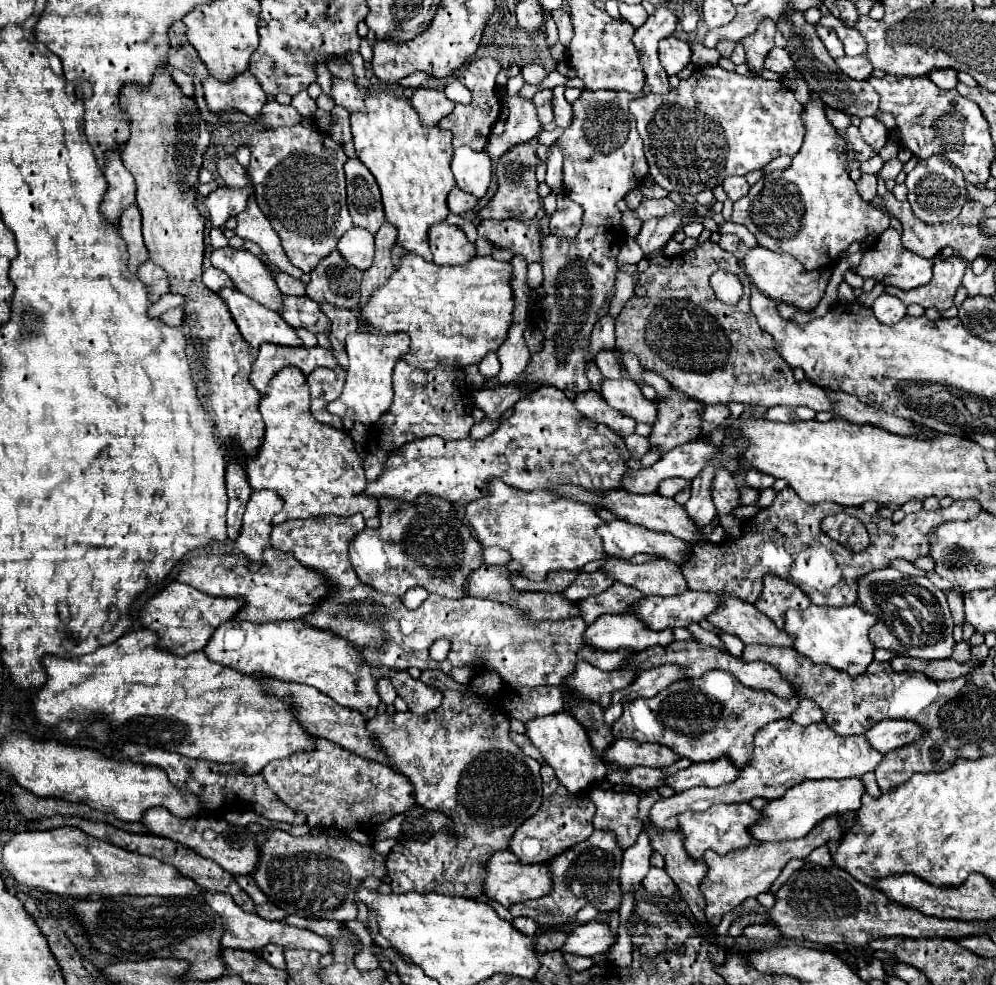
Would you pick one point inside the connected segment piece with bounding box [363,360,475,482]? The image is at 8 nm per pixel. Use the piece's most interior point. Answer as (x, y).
(435, 403)

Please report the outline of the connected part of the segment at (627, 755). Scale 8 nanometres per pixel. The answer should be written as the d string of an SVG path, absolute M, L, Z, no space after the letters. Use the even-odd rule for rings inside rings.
M619 738L605 750L605 762L617 766L651 766L665 768L681 756L661 744L641 744L637 740ZM665 764L665 766L663 766Z

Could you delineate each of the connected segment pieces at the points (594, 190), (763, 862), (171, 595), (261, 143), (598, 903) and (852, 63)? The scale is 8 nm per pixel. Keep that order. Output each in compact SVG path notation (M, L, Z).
M657 8L653 16L647 18L647 22L635 30L633 34L633 44L637 46L637 54L641 54L641 68L645 72L645 86L641 92L635 96L629 92L619 92L619 90L583 90L581 96L573 102L573 122L571 126L563 132L563 136L557 140L561 146L561 152L565 156L563 162L563 190L565 194L577 202L583 208L583 218L581 218L581 230L575 238L559 238L549 234L545 240L541 240L541 252L543 252L543 290L545 296L537 300L533 308L533 318L537 324L541 324L543 336L545 336L545 346L541 352L531 356L531 362L527 370L523 372L527 380L543 380L545 384L557 386L559 390L575 390L583 392L589 390L589 380L585 378L585 356L587 356L587 346L589 346L589 336L591 330L601 318L603 312L609 310L609 302L613 298L613 286L615 286L615 274L617 274L617 254L621 248L621 242L625 240L623 234L623 222L621 222L621 212L617 210L617 202L627 196L633 188L641 186L643 178L649 172L649 166L643 156L643 144L639 142L639 134L633 122L633 114L629 112L629 102L635 100L637 96L645 94L665 94L671 90L667 74L657 58L657 44L661 38L667 38L675 32L677 18L669 8Z
M833 814L833 818L825 818L825 822L819 822L805 838L801 840L785 840L785 842L763 842L763 844L753 844L747 848L737 848L725 856L719 856L715 852L707 852L703 862L709 864L709 872L701 884L701 890L707 900L705 912L715 918L715 926L721 922L721 918L731 912L735 906L739 906L747 898L755 898L761 892L769 892L785 864L793 858L807 858L815 848L839 840L843 836L841 830L841 814Z
M173 582L145 604L141 612L141 622L145 628L151 628L159 636L159 646L163 650L169 650L177 656L185 656L203 650L203 646L207 646L209 638L213 636L217 624L231 620L243 604L245 602L241 602L239 598L215 598L189 584Z
M295 124L291 128L257 132L249 138L247 146L251 148L251 164L247 170L253 180L255 200L261 212L269 218L271 226L279 234L291 264L301 268L307 274L313 272L317 262L329 256L331 250L337 246L339 238L353 228L353 222L347 210L347 200L345 200L343 164L347 162L347 156L343 152L343 146L337 144L333 138L329 138L329 134L319 132L315 128L303 128L301 124Z
M595 830L587 840L563 852L559 858L553 858L549 864L553 872L553 892L549 896L527 900L523 904L513 904L509 912L513 916L529 916L541 926L561 926L571 924L575 914L585 906L595 906L601 912L613 912L621 906L621 888L619 888L619 870L621 870L621 848L615 842L611 832Z
M843 56L843 58L837 58L837 64L839 68L853 80L867 80L873 72L873 66L869 66L869 60L865 56Z

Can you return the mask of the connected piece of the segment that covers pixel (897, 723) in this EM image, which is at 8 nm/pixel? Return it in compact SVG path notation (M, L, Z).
M881 720L873 728L867 730L867 738L875 750L881 750L883 754L901 748L905 744L911 744L919 736L923 736L927 730L921 724L915 724L911 720Z

